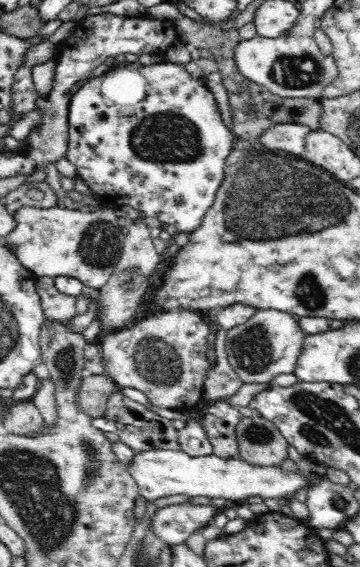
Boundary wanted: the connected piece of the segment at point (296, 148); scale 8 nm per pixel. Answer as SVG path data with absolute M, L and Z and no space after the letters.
M281 122L266 129L257 141L269 151L291 153L302 157L306 151L306 137L311 128L302 123Z

